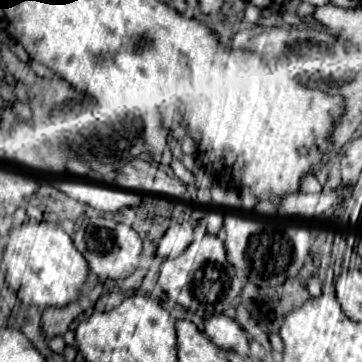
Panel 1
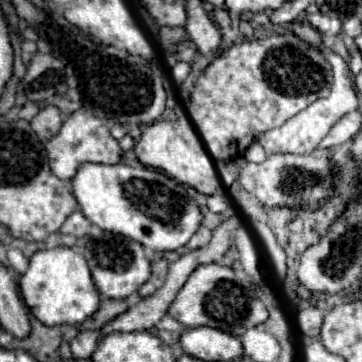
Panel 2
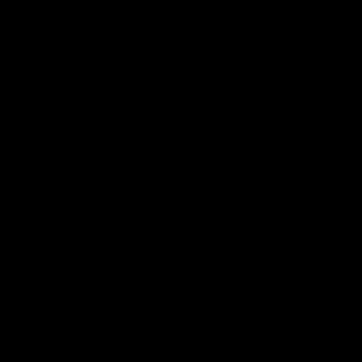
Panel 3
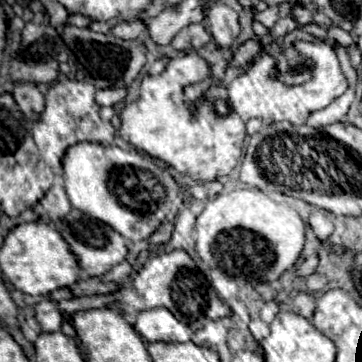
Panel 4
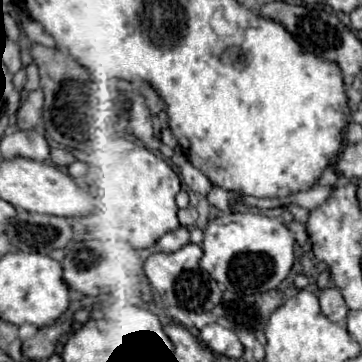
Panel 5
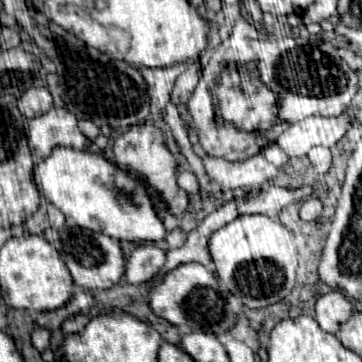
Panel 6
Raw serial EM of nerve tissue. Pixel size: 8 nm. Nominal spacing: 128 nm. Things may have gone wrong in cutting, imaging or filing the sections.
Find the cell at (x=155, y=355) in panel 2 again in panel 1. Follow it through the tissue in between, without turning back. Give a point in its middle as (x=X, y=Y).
(x=138, y=337)

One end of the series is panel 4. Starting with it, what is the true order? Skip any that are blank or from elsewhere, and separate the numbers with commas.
4, 2, 6, 1, 5

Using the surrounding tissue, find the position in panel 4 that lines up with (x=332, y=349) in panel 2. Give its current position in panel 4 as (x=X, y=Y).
(x=325, y=333)

